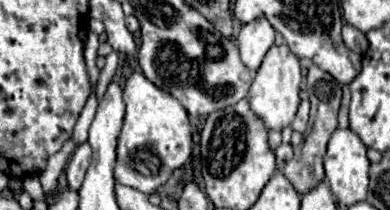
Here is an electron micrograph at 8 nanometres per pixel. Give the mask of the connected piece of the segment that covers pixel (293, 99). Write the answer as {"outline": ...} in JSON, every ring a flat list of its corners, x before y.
{"outline":[[286,43,272,45,266,53,256,79,250,89,250,105,252,111,264,119,268,129,284,129,292,123,292,117,296,115,296,109,300,105,300,81,302,81,302,67,300,57,296,57]]}

